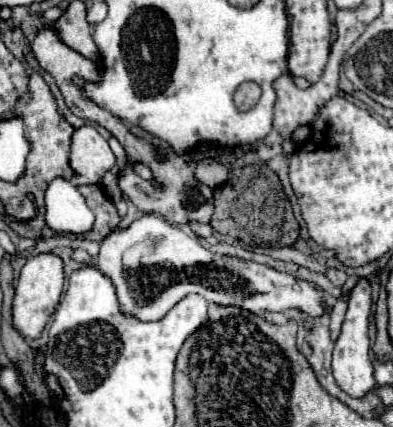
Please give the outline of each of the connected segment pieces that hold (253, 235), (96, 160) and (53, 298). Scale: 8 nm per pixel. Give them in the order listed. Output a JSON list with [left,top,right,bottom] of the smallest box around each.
[[211,163,299,247],[71,125,117,183],[13,253,63,339]]

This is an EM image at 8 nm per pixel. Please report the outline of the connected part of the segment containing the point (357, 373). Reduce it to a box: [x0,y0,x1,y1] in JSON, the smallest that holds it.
[333,279,375,397]

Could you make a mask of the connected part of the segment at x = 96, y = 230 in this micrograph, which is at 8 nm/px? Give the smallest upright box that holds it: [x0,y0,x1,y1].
[79,185,121,241]

